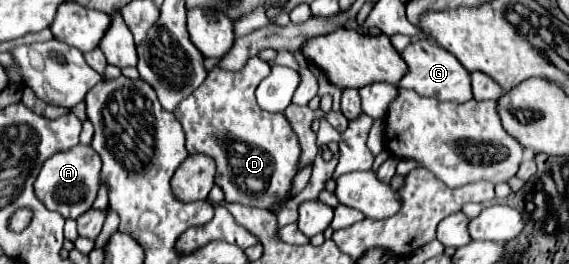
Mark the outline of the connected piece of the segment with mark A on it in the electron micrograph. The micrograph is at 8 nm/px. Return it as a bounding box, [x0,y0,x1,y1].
[34,145,100,219]

